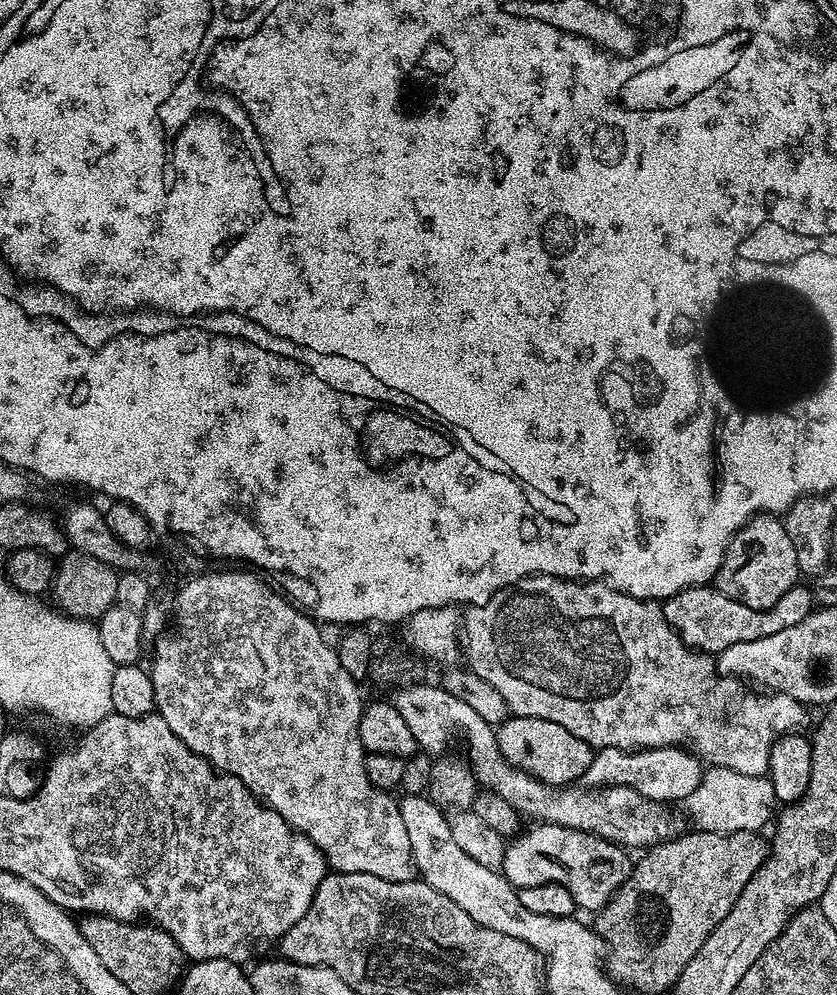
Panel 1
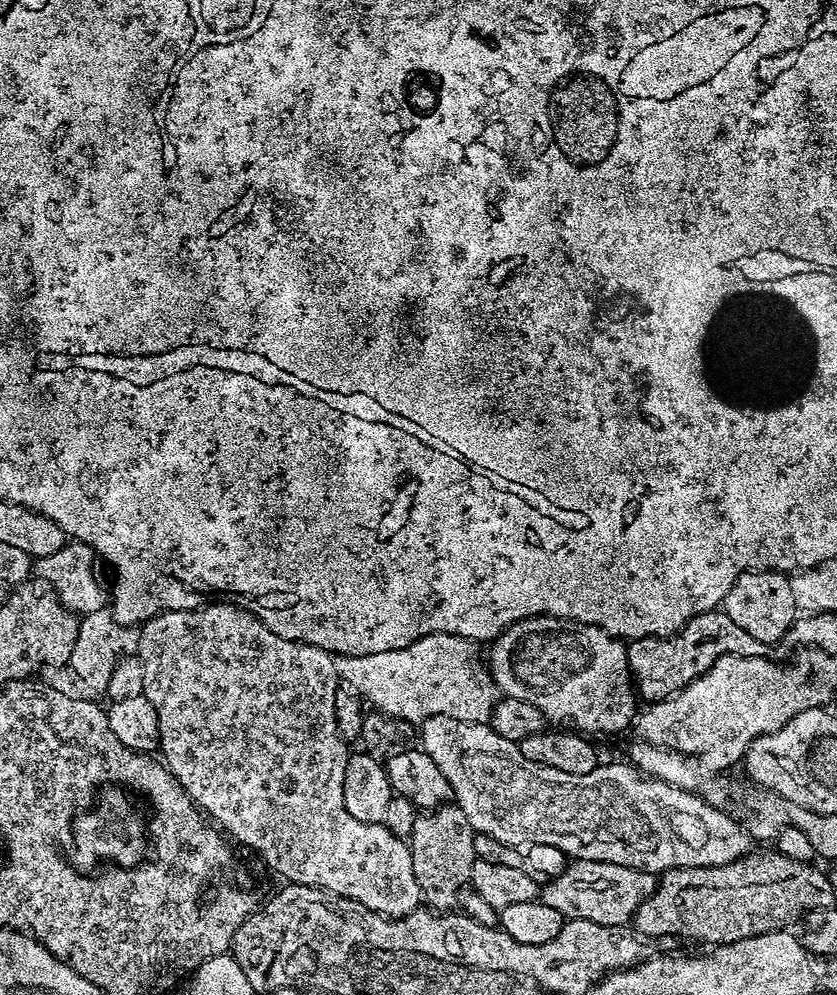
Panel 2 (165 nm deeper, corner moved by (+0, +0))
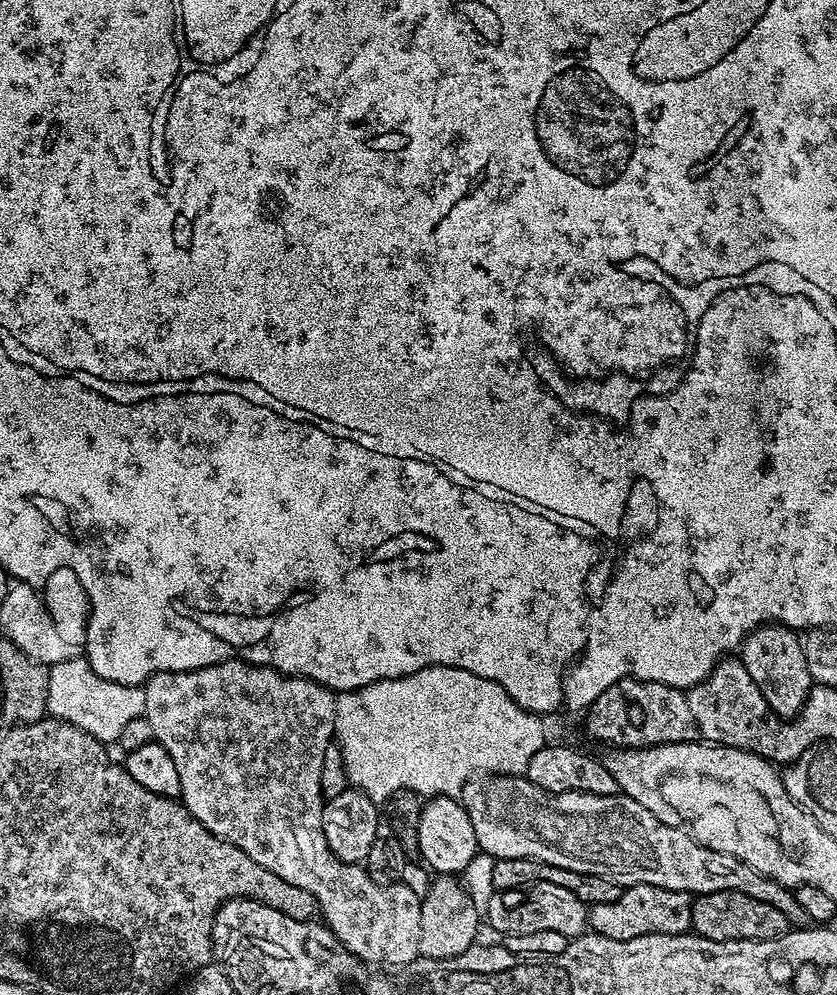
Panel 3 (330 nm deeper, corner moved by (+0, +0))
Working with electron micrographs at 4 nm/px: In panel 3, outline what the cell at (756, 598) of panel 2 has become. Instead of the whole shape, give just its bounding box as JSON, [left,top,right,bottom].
[738,624,814,720]

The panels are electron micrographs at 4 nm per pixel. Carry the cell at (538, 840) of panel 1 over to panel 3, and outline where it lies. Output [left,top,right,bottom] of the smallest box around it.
[588,884,693,940]

